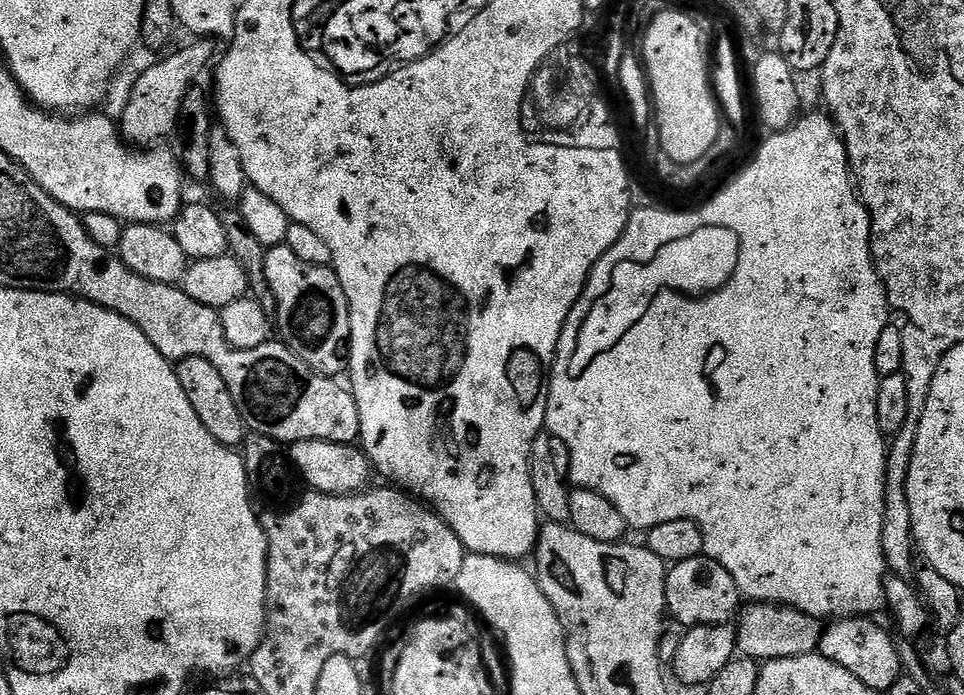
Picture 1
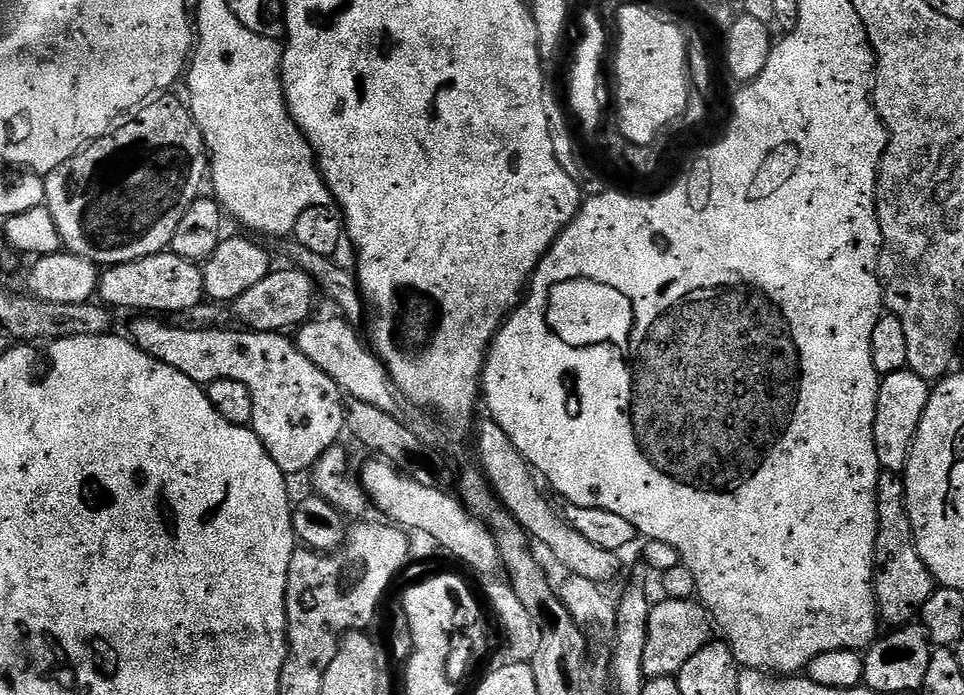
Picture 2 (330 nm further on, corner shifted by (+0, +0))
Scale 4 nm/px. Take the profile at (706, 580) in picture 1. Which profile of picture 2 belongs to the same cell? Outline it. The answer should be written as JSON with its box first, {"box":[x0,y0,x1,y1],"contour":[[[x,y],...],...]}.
{"box":[642,598,714,677],"contour":[[[664,598],[664,601],[653,603],[648,637],[646,638],[646,654],[642,654],[642,670],[645,677],[676,676],[702,646],[713,639],[714,624],[710,613],[703,603],[696,598]]]}

